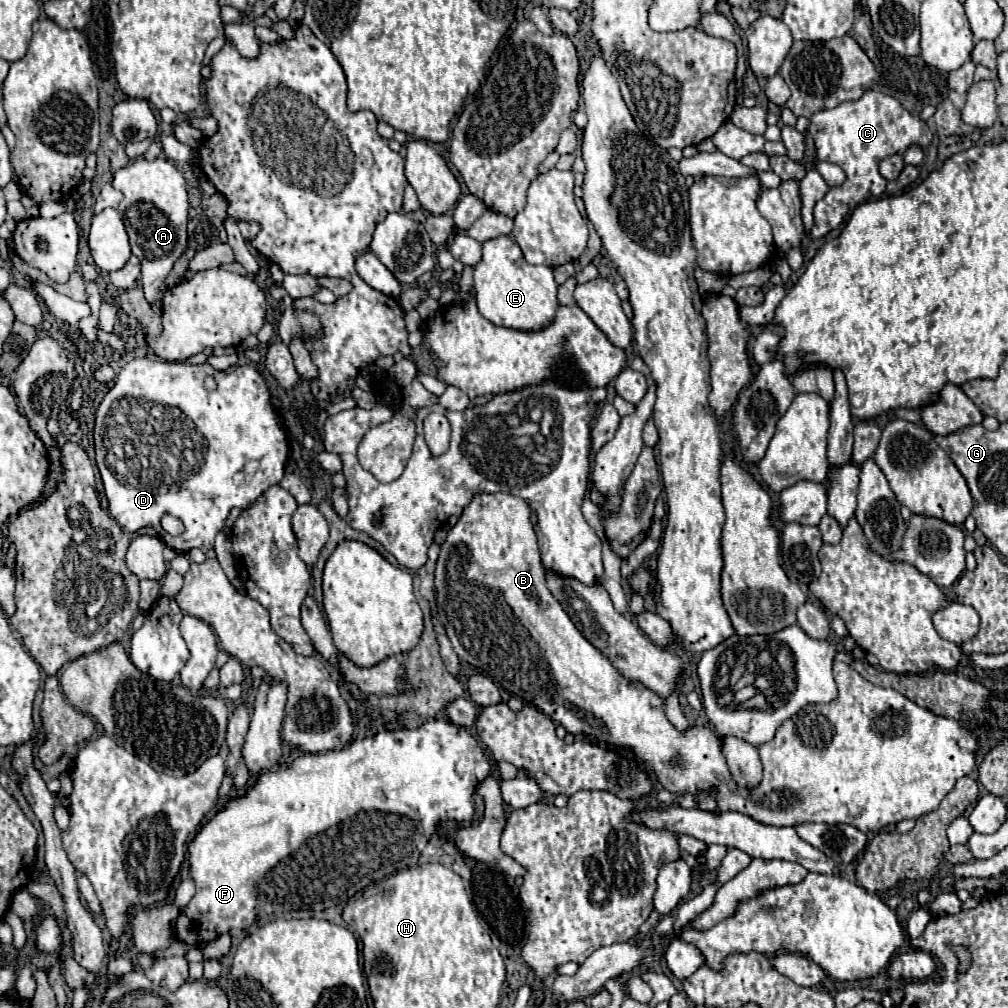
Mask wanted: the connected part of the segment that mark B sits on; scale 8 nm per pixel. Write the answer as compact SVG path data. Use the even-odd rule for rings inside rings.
M480 493L474 495L472 503L464 509L462 517L458 519L458 523L448 531L446 541L442 543L440 549L440 557L436 561L436 573L434 573L434 587L436 587L436 597L438 597L438 605L440 609L446 613L446 635L454 645L454 651L458 653L458 657L462 661L468 661L472 667L480 669L482 673L490 675L496 683L500 683L506 691L510 691L512 695L520 697L526 705L534 705L536 709L540 709L542 713L546 713L548 717L552 717L552 721L560 723L568 733L572 735L586 735L594 741L598 741L602 747L626 747L634 753L636 761L642 763L642 767L646 765L646 771L650 777L654 777L662 787L666 787L670 793L674 795L700 795L700 793L710 793L716 799L716 805L720 811L738 811L744 813L748 817L752 817L758 823L764 825L800 825L800 823L808 823L808 821L816 821L816 823L848 823L854 825L856 829L868 833L868 831L878 831L882 827L894 825L902 819L918 819L920 815L934 811L940 801L946 797L946 793L954 787L958 777L968 775L974 769L974 751L976 751L976 741L972 737L970 729L960 729L958 721L954 719L944 719L938 717L926 709L918 709L918 705L914 705L910 699L906 699L902 693L898 693L896 689L884 689L878 687L870 681L866 681L864 677L860 677L852 667L848 667L846 663L836 661L834 663L834 681L838 685L838 697L826 705L806 705L804 709L800 709L796 715L792 715L788 721L784 721L784 725L780 725L780 729L776 731L776 737L764 745L758 745L758 755L762 761L762 781L754 787L754 789L740 789L740 785L734 783L732 773L726 765L726 759L722 757L720 751L720 741L716 737L716 733L712 729L708 729L706 725L690 725L686 731L678 731L666 717L666 707L662 697L656 697L656 693L652 693L650 689L644 689L644 685L640 685L640 681L628 681L628 677L624 677L610 661L608 657L604 657L604 653L600 653L600 649L596 649L578 629L576 625L570 621L570 617L566 615L566 611L562 609L562 605L552 597L552 593L546 587L544 581L544 567L540 561L540 549L538 549L538 541L536 541L536 533L530 521L532 509L528 505L528 501L514 497L510 493ZM800 727L808 727L808 743L806 743L806 735L800 733Z

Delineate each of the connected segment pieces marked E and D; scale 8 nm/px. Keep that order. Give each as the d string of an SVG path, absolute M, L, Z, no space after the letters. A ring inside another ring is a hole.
M510 235L488 239L482 247L482 259L474 265L474 291L480 313L502 327L528 331L546 327L554 319L558 307L558 285L552 277L552 267L526 263L520 247Z
M146 357L128 361L104 395L94 421L96 465L102 475L110 515L118 521L122 531L136 533L142 527L154 527L160 539L174 551L188 553L194 547L208 551L232 507L244 509L252 505L258 495L284 477L290 459L290 441L270 399L272 393L264 377L250 365L240 365L226 373L208 363L156 363ZM204 375L216 379L214 391L204 387ZM176 409L194 425L176 425ZM164 513L182 519L186 529L180 537L172 537L160 527Z

